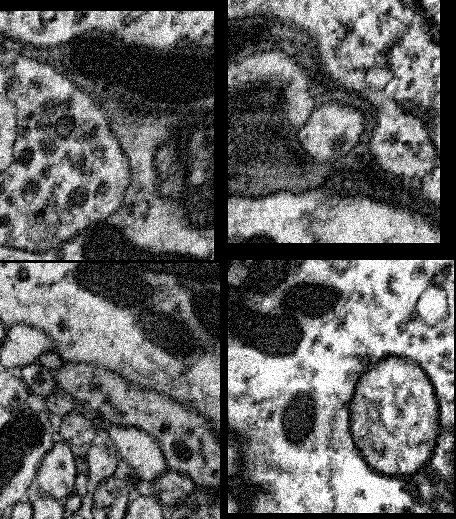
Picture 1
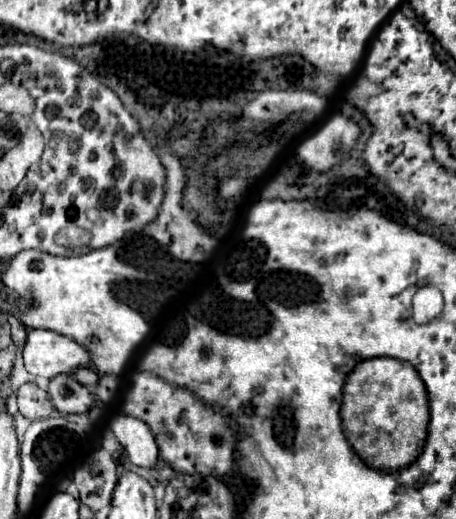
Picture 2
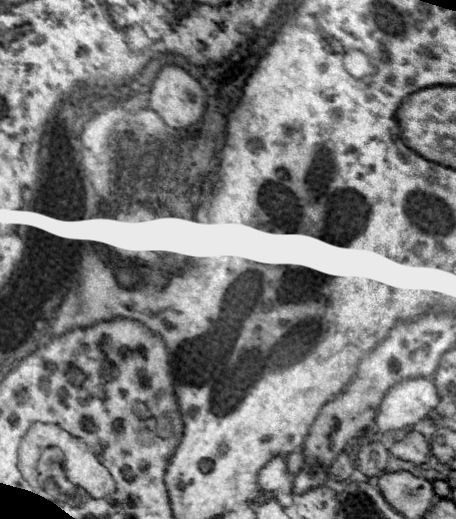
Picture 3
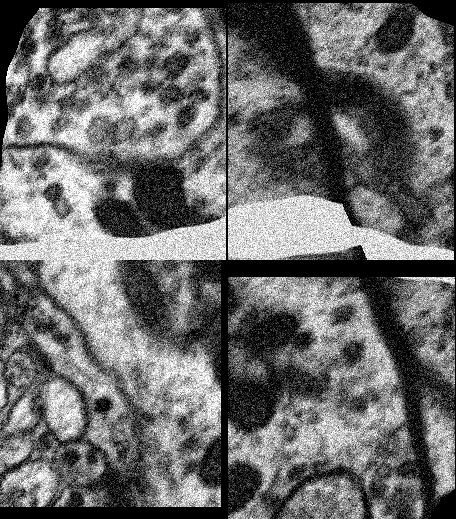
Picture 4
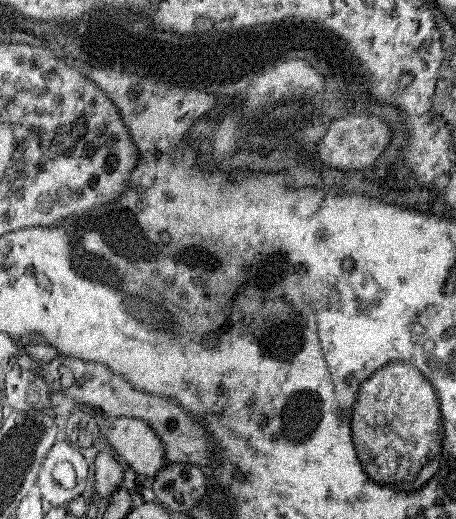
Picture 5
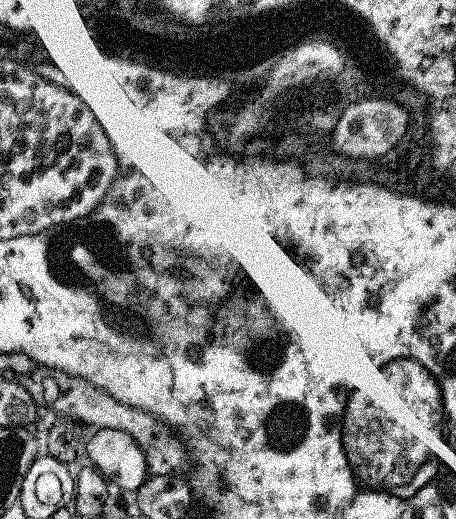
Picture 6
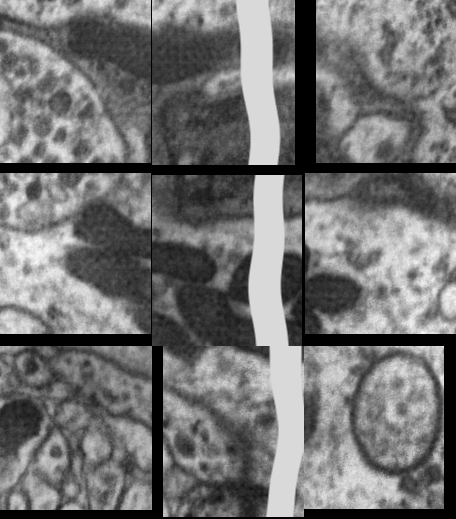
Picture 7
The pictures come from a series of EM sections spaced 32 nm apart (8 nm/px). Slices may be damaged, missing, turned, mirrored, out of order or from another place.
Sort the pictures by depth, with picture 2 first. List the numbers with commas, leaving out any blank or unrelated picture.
2, 7, 1, 3, 4, 5, 6

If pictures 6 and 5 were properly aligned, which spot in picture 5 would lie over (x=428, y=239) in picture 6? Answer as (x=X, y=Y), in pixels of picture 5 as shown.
(x=420, y=245)

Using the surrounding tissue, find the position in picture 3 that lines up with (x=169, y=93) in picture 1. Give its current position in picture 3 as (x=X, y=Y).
(x=68, y=259)

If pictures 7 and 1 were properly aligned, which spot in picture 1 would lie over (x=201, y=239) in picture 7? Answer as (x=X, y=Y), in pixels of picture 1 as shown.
(x=205, y=248)

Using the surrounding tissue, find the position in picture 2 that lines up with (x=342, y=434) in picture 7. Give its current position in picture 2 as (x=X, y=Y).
(x=329, y=434)

